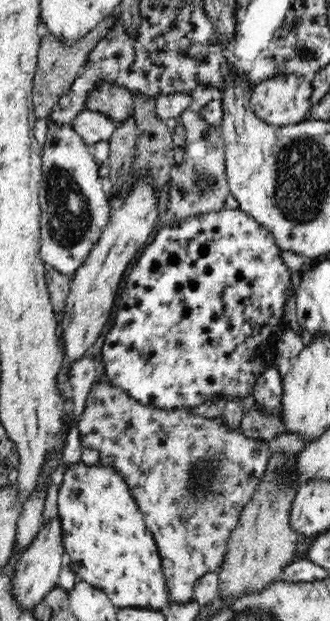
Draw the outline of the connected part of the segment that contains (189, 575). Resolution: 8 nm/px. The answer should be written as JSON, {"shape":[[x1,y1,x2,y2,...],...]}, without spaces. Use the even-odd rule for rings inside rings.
{"shape":[[107,378,91,386,76,426,79,430,80,449,98,451,98,465,111,467,128,485,155,538,171,601,184,602,195,598,194,585,197,579,206,573,219,571,225,561,232,529,257,489,272,454,269,441,245,435,241,426,231,428,223,416,197,415,193,412,193,406,161,409,141,404]]}

